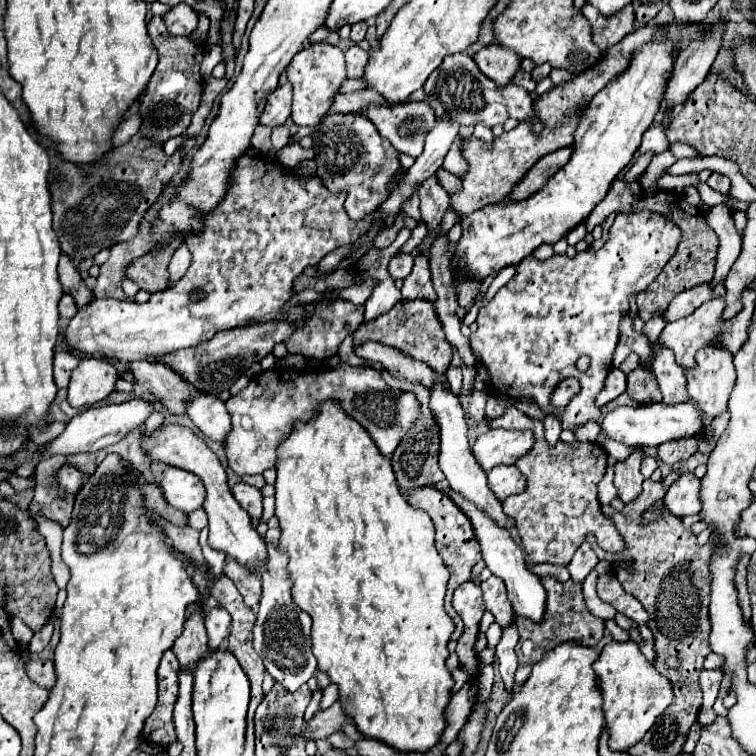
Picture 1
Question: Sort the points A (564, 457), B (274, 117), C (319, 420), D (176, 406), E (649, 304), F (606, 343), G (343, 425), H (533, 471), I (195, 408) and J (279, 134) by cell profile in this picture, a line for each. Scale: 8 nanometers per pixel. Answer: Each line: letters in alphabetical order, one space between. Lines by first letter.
A H
B
C G
D
E
F
I
J

